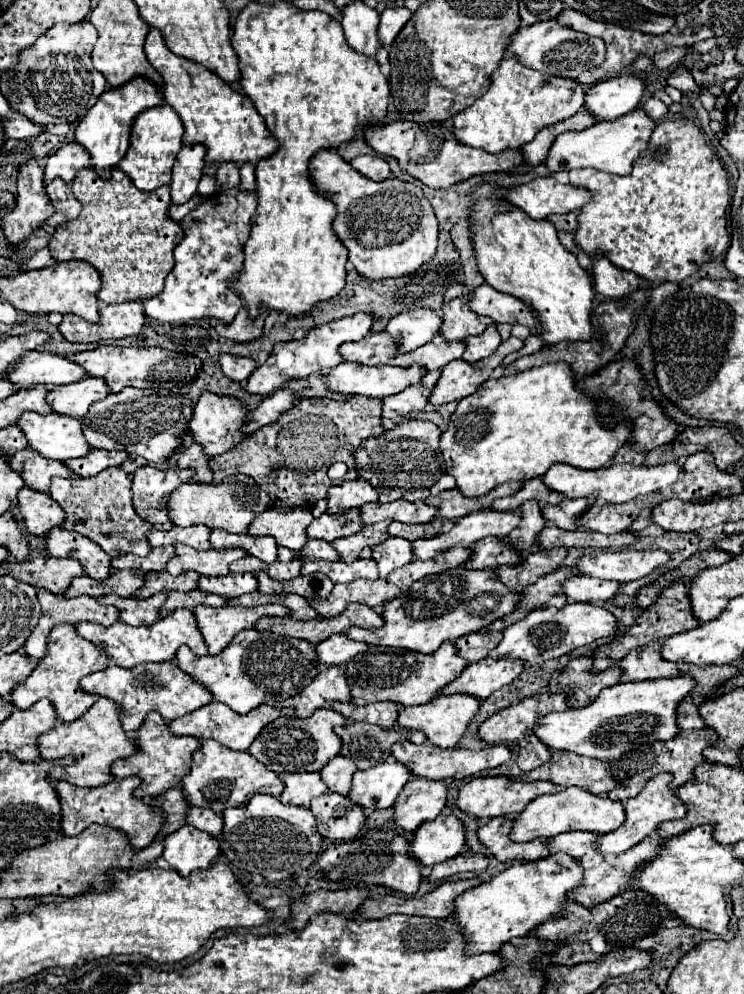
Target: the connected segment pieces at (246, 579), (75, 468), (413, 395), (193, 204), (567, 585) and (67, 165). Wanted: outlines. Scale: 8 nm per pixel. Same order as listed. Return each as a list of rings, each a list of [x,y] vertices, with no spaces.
[[[228,574],[220,578],[202,576],[198,582],[198,590],[218,594],[224,598],[236,598],[246,592],[254,592],[256,586],[258,586],[258,580],[254,574]]]
[[[90,450],[86,456],[82,458],[74,458],[70,462],[64,462],[66,466],[70,466],[70,470],[76,476],[82,478],[90,478],[96,476],[98,472],[110,468],[110,466],[118,466],[128,458],[126,452],[108,452],[108,450]]]
[[[438,370],[428,372],[418,384],[408,386],[406,390],[402,390],[396,396],[384,398],[382,400],[382,418],[398,418],[398,416],[406,416],[410,412],[422,412],[424,406],[428,404],[426,398],[430,396],[430,390],[434,390],[434,382],[438,380]]]
[[[194,196],[194,198],[190,198],[186,204],[182,204],[182,206],[170,206],[170,210],[168,210],[168,218],[170,220],[174,220],[174,222],[180,222],[186,214],[190,214],[194,208],[198,208],[200,206],[200,196]]]
[[[574,574],[564,580],[562,590],[564,590],[566,602],[588,602],[588,604],[602,606],[606,600],[610,600],[616,594],[618,582]]]
[[[76,142],[64,144],[52,156],[46,158],[44,182],[48,184],[54,178],[60,178],[66,184],[70,184],[74,180],[76,172],[82,168],[88,168],[88,166],[90,166],[90,156],[82,150],[82,146],[78,146]]]

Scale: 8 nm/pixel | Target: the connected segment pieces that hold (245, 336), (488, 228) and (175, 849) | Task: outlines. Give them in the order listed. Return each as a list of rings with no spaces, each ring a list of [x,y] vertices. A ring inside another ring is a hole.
[[[242,308],[230,324],[214,322],[214,330],[220,336],[224,336],[228,340],[234,340],[234,342],[252,342],[252,340],[262,336],[262,326],[264,326],[264,318],[266,316],[268,316],[268,312],[264,312],[256,322],[252,322],[248,318],[248,310]]]
[[[494,184],[476,186],[470,206],[470,216],[476,222],[476,258],[484,280],[494,290],[526,302],[526,306],[536,312],[536,330],[546,344],[596,338],[596,328],[590,322],[594,302],[592,276],[582,270],[576,256],[560,244],[552,222],[532,220],[512,206],[504,214],[496,212],[494,206],[506,200],[496,198],[494,190]]]
[[[188,824],[164,838],[162,858],[182,876],[190,876],[194,870],[206,870],[216,854],[216,838]]]

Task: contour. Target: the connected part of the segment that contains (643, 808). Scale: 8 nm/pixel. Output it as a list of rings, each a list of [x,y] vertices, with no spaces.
[[[658,774],[654,778],[648,780],[648,784],[644,786],[644,790],[636,796],[636,798],[630,798],[624,802],[624,810],[626,810],[626,820],[624,824],[610,832],[610,834],[604,834],[598,838],[596,842],[596,850],[598,852],[614,852],[614,854],[620,854],[636,844],[640,844],[644,838],[648,838],[648,834],[652,834],[660,822],[666,822],[666,820],[678,820],[686,814],[686,806],[682,804],[682,800],[678,800],[674,796],[674,792],[670,792],[668,784],[672,780],[672,774]]]

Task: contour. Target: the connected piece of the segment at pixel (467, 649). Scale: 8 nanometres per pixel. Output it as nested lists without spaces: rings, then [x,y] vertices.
[[[472,632],[472,634],[466,634],[462,638],[458,638],[454,642],[458,654],[466,660],[466,662],[478,662],[478,660],[484,660],[488,656],[488,652],[498,646],[498,642],[502,640],[502,634],[500,632]]]

